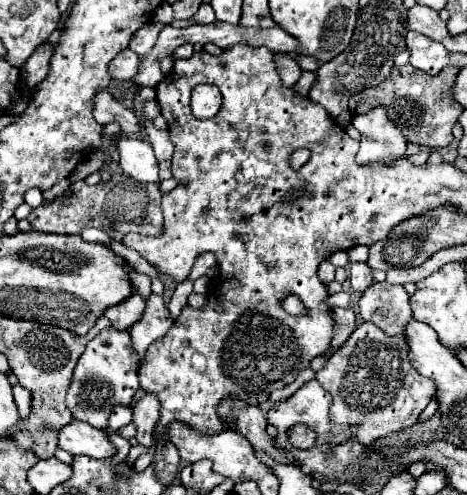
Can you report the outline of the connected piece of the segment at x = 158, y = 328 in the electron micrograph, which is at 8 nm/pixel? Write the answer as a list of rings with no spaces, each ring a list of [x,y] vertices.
[[[150,294],[146,298],[146,308],[144,308],[144,314],[140,316],[140,322],[136,322],[130,328],[132,346],[140,354],[140,358],[144,358],[146,348],[152,342],[156,342],[156,340],[166,336],[170,326],[172,326],[172,318],[168,314],[168,308],[166,308],[162,296]]]

